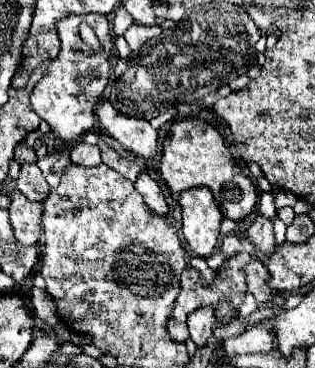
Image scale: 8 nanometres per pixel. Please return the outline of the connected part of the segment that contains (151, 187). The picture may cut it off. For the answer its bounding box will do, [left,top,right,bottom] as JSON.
[135,173,169,217]

